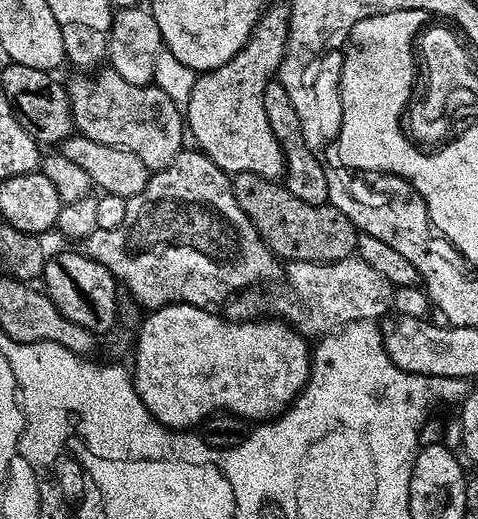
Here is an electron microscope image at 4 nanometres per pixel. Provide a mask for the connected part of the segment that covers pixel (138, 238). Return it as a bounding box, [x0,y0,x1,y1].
[82,149,277,309]

